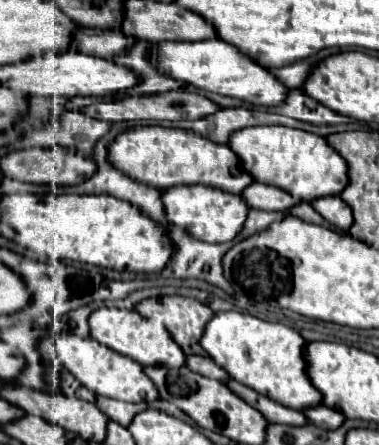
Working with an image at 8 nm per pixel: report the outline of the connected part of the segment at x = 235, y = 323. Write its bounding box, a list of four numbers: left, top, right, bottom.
[200,311,322,411]

